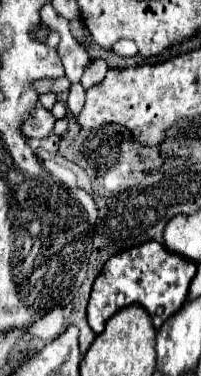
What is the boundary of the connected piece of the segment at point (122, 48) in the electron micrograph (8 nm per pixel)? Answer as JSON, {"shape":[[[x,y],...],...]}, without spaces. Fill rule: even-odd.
{"shape":[[[118,39],[116,43],[114,43],[114,53],[116,55],[122,55],[122,57],[134,57],[136,53],[138,53],[138,49],[136,49],[136,43],[130,39]]]}

